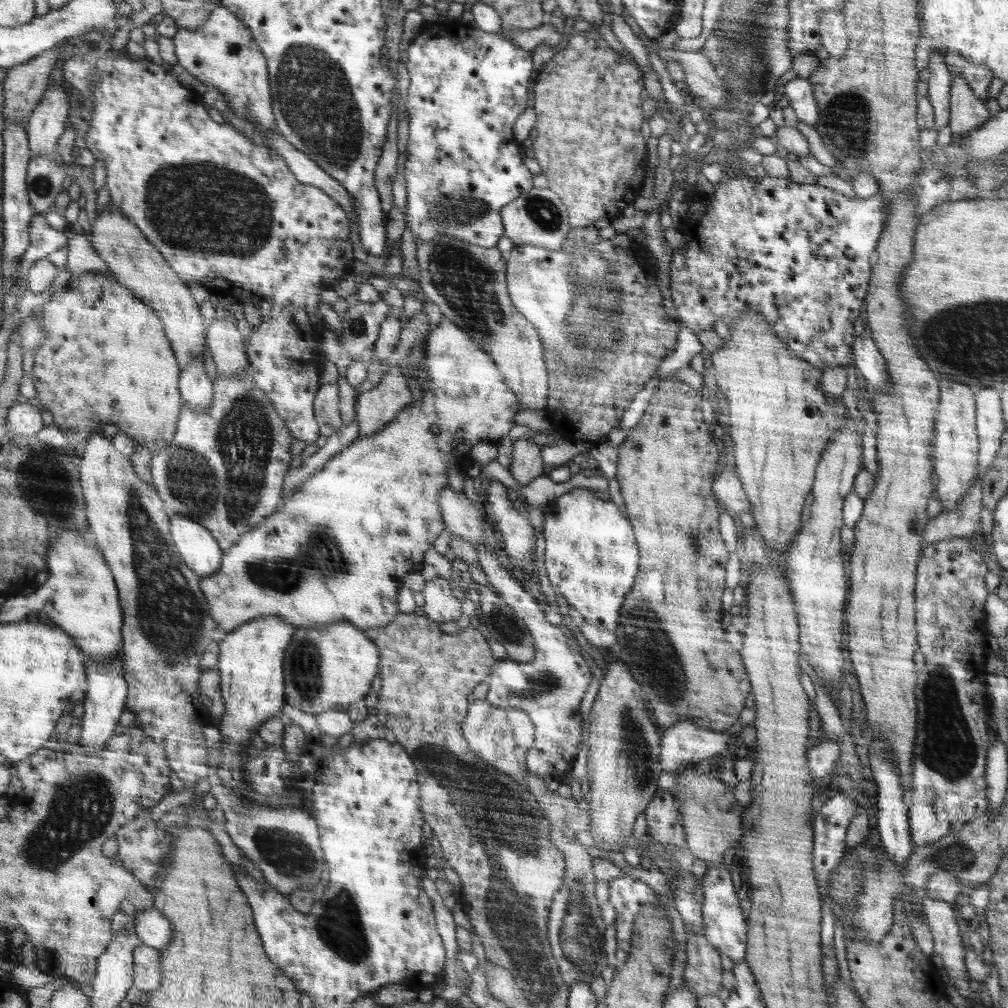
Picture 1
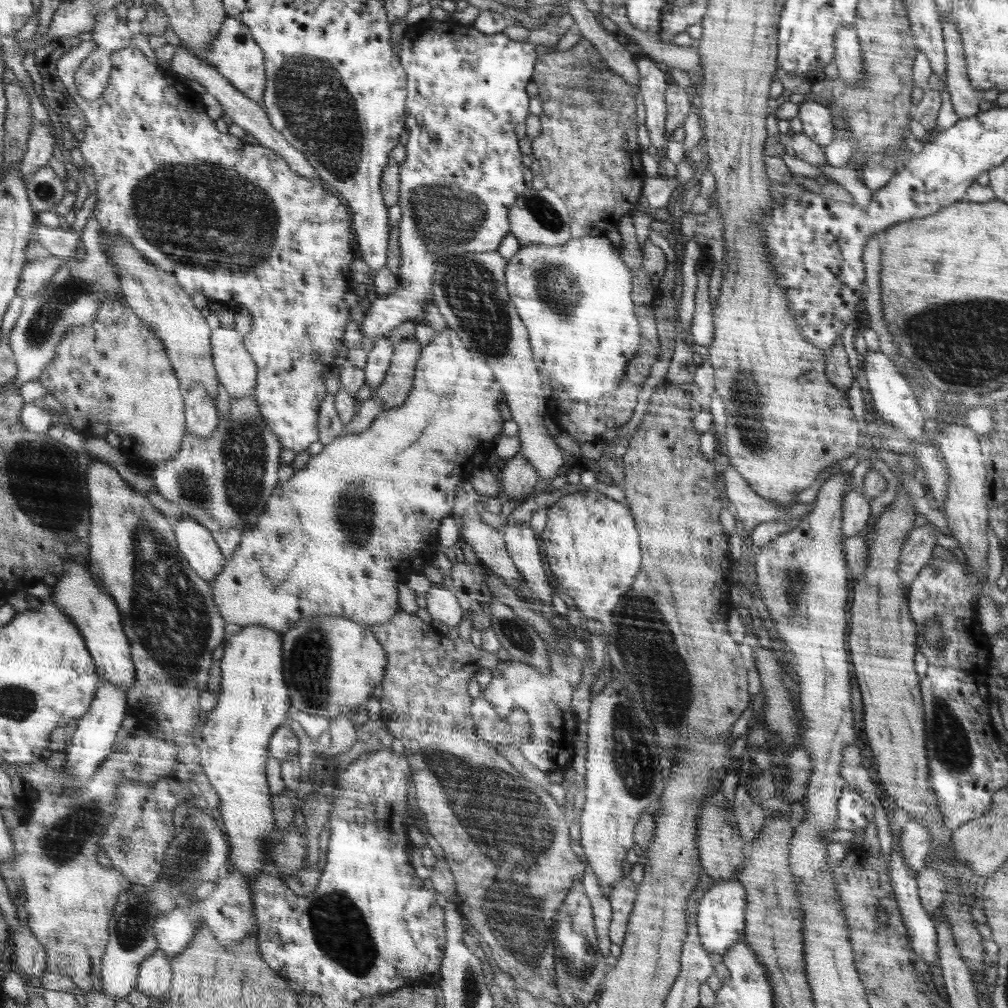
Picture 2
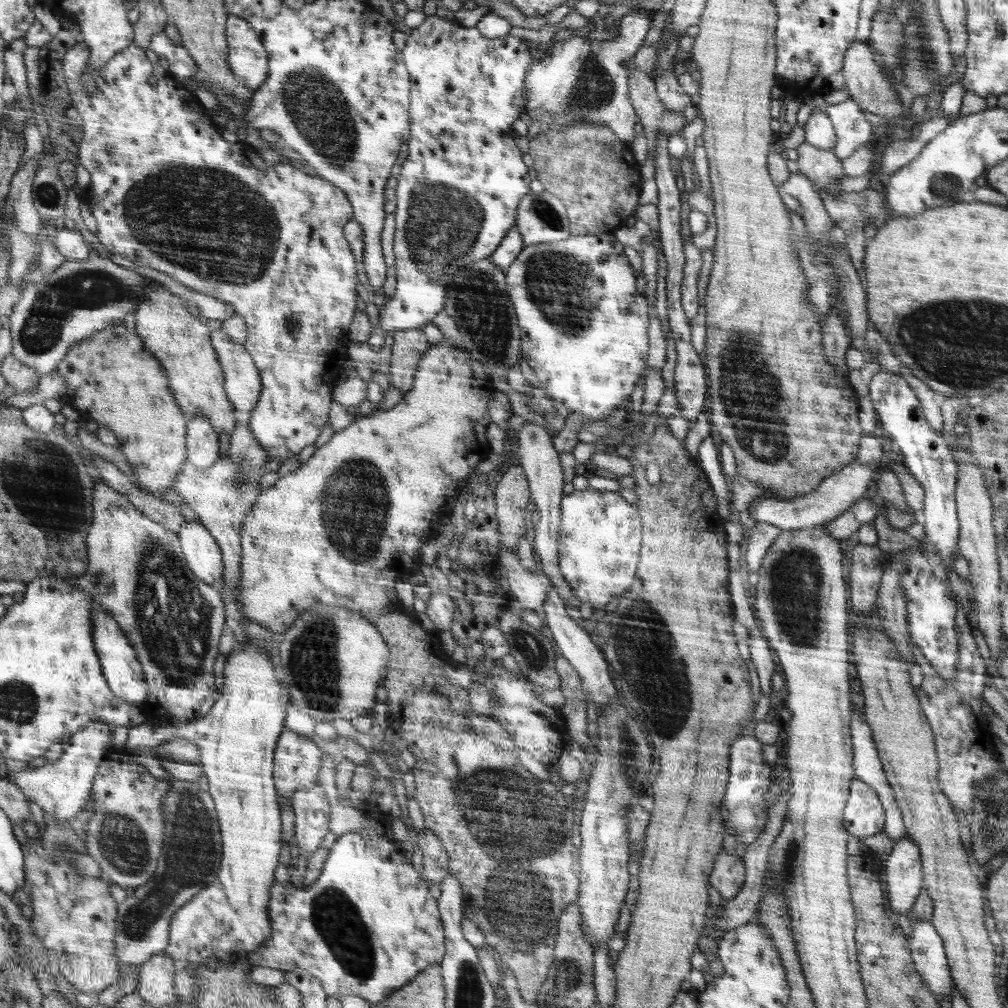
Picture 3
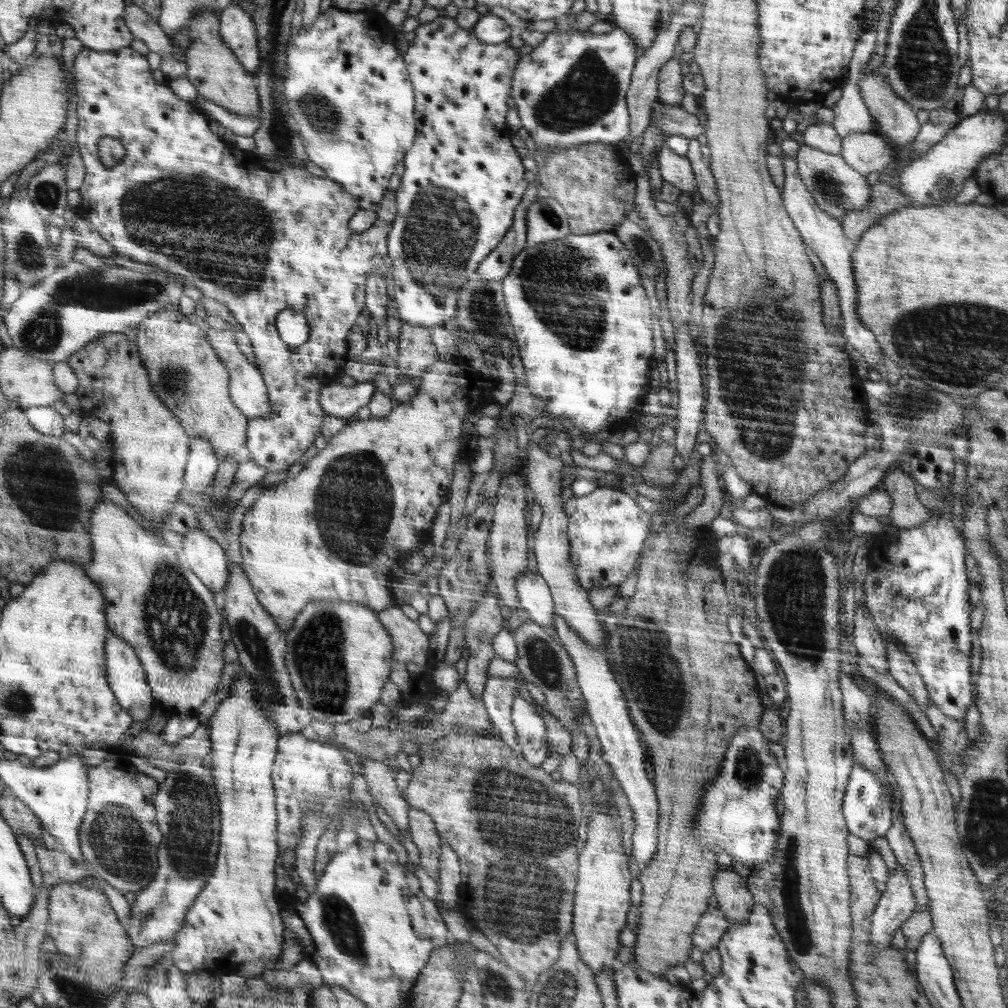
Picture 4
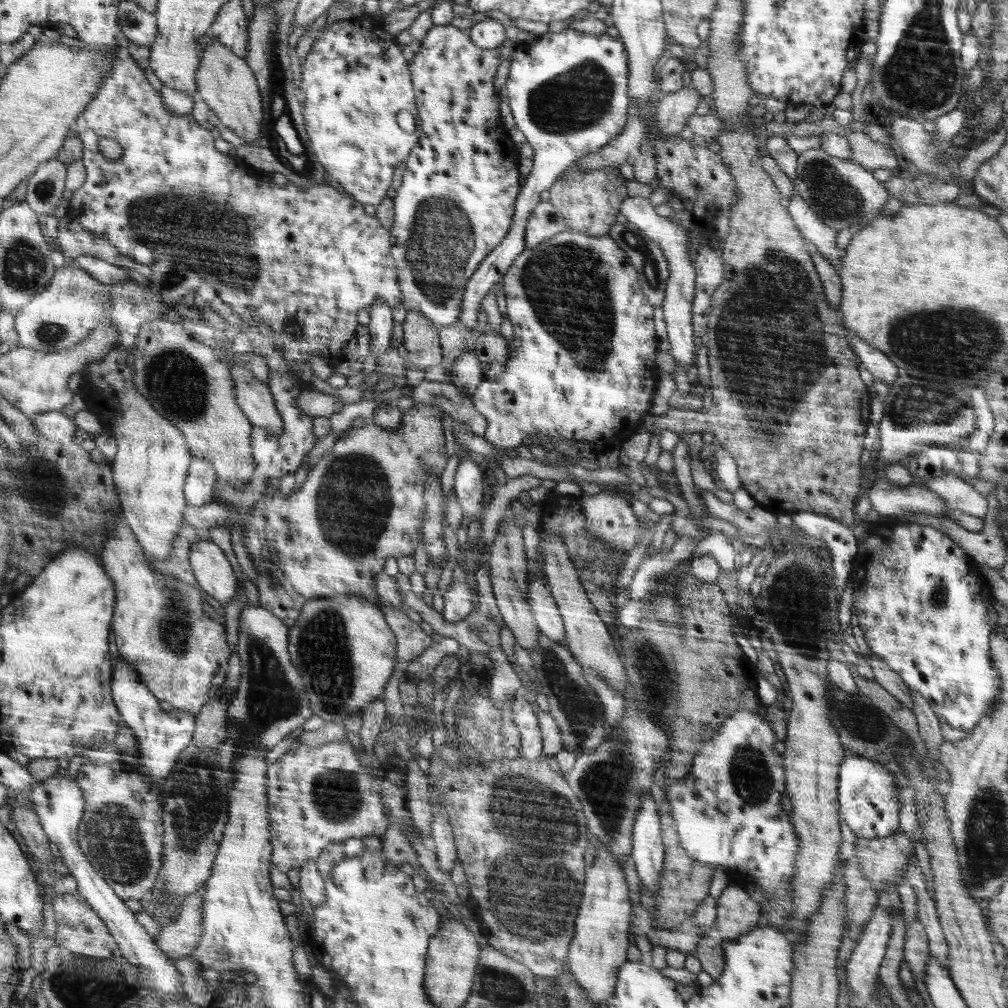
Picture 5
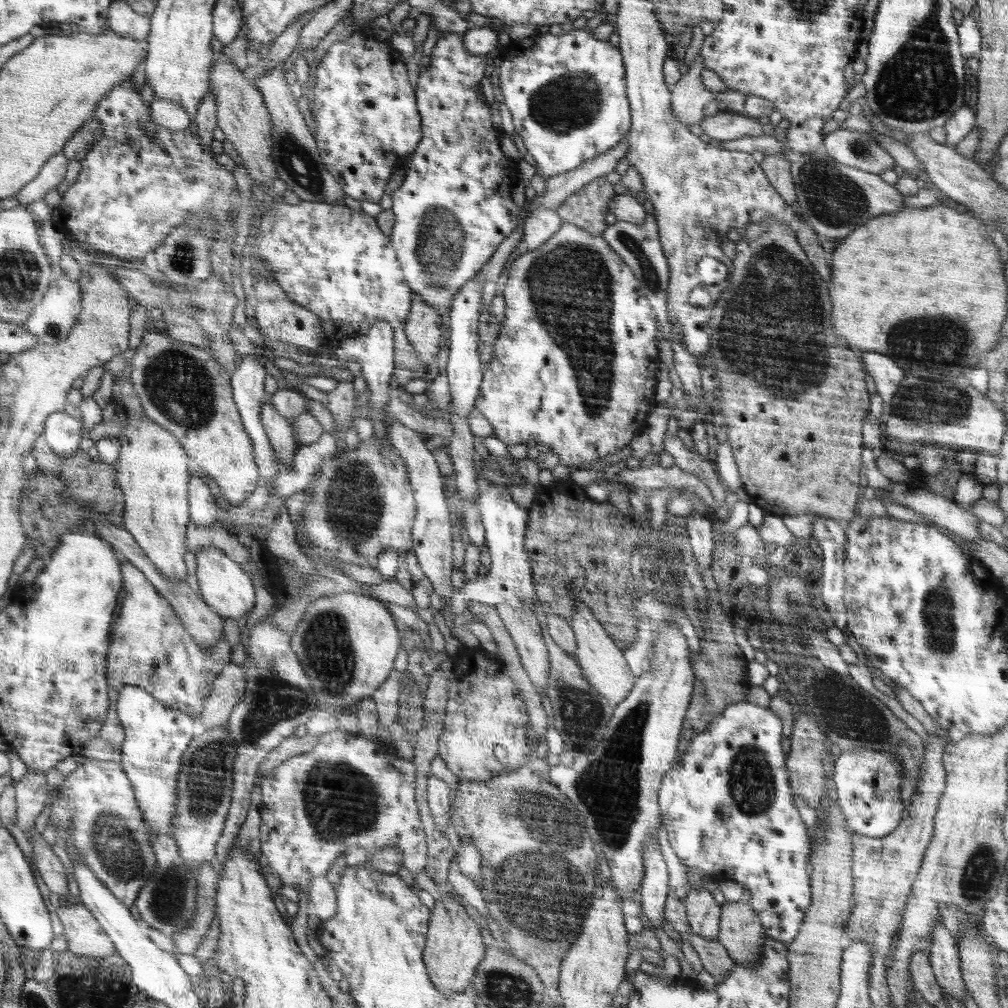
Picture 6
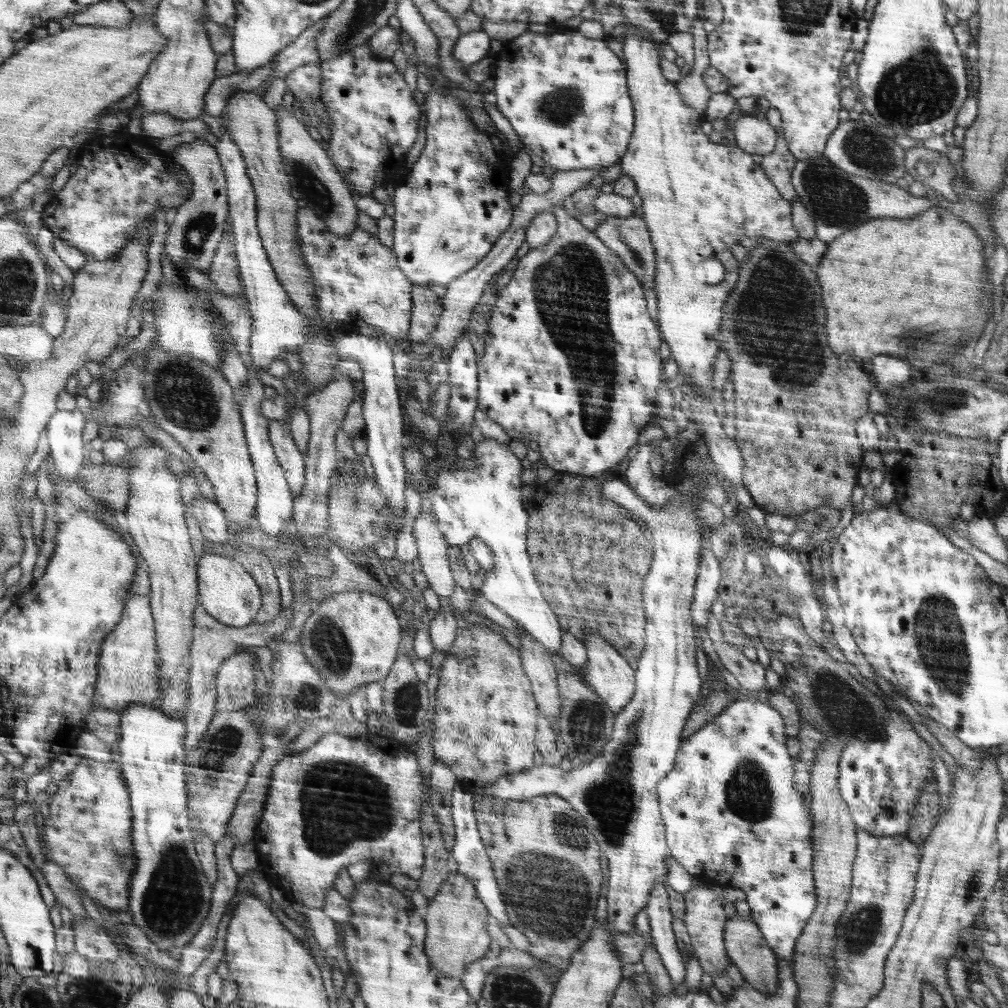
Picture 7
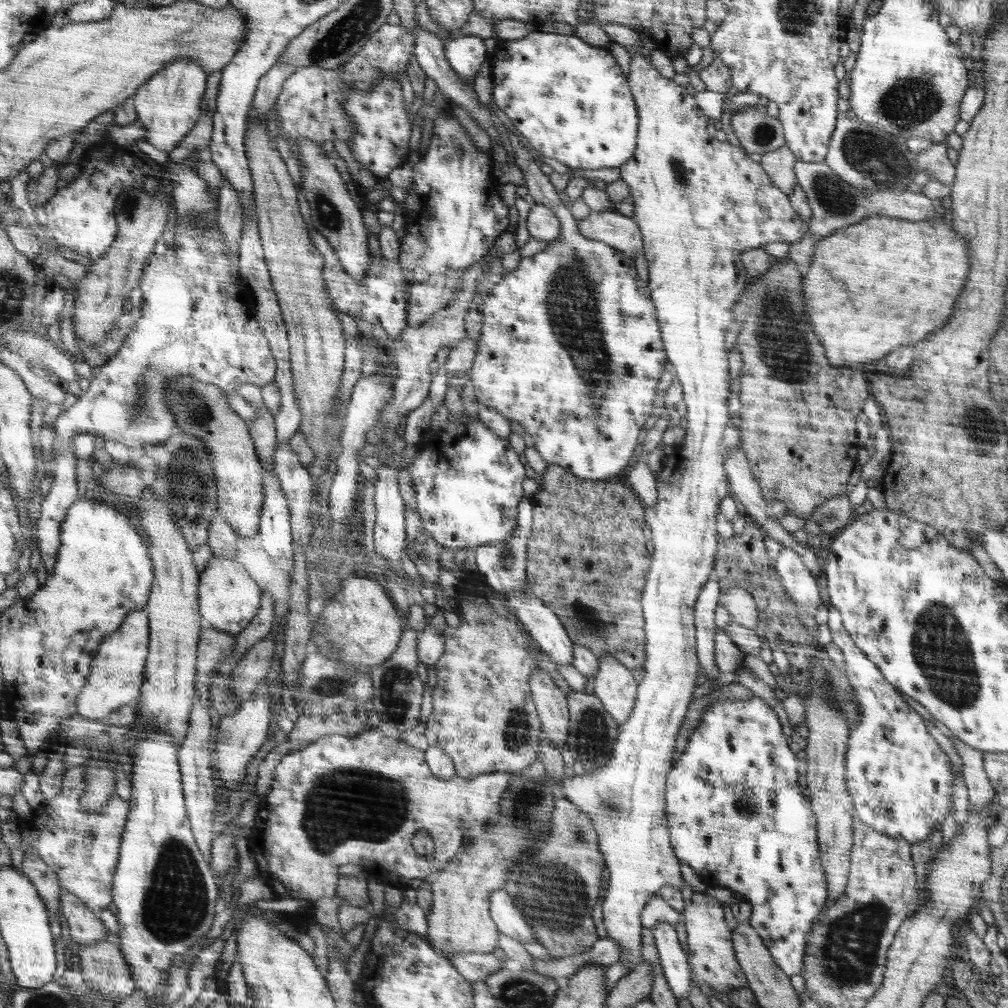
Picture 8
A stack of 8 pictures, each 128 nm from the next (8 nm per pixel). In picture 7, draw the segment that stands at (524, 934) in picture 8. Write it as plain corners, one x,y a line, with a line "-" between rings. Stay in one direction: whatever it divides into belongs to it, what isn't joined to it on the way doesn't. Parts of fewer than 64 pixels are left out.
460,783
452,791
452,815
453,823
456,825
456,843
450,852
456,862
458,869
456,872
469,876
477,887
477,895
485,903
486,908
492,918
498,925
506,924
511,926
509,913
506,912
505,897
502,896
501,889
498,888
496,878
493,874
492,864
489,862
487,851
484,849
477,822
474,816
472,791
467,785

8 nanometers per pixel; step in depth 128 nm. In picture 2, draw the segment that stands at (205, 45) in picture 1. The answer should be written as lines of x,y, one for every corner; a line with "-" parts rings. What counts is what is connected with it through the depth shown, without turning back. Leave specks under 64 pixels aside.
229,16
221,36
212,44
209,53
205,56
206,62
214,65
220,73
232,81
238,91
244,93
250,100
262,102
265,98
265,87
268,78
265,76
264,49
253,39
250,30
237,17

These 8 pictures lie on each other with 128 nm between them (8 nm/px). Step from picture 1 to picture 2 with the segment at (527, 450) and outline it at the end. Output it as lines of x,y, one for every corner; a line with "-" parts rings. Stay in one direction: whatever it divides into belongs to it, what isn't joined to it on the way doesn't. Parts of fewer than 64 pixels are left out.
516,454
506,462
502,470
502,478
504,494
508,494
510,500
514,500
517,505
525,500
526,494
532,493
540,479
537,469
522,454

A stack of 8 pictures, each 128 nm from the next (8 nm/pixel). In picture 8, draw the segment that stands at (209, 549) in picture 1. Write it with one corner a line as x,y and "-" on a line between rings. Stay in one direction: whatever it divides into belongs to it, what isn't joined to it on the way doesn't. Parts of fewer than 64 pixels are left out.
213,557
201,573
201,613
206,621
229,634
240,634
260,610
260,592
242,564
230,558

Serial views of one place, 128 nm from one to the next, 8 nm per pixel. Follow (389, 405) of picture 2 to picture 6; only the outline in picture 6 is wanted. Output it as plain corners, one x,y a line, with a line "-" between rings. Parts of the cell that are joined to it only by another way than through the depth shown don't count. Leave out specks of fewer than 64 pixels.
413,294
412,311
403,329
410,344
418,351
420,360
427,364
427,369
435,366
441,347
441,323
441,313

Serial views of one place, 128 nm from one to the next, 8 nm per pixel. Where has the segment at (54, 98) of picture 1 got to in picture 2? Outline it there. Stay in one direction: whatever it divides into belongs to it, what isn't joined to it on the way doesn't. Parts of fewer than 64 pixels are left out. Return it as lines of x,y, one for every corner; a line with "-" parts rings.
44,123
34,125
30,136
30,148
22,161
22,176
26,178
26,184
37,175
40,168
48,166
54,156
54,144
57,140
52,136
50,127

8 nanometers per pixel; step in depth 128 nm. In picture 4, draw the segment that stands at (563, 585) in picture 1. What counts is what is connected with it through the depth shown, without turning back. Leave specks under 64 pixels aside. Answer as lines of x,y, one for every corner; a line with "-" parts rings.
599,487
584,496
574,496
564,502
569,517
569,539
572,541
572,561
578,580
584,588
619,586
634,571
644,540
649,538
652,518
620,488

